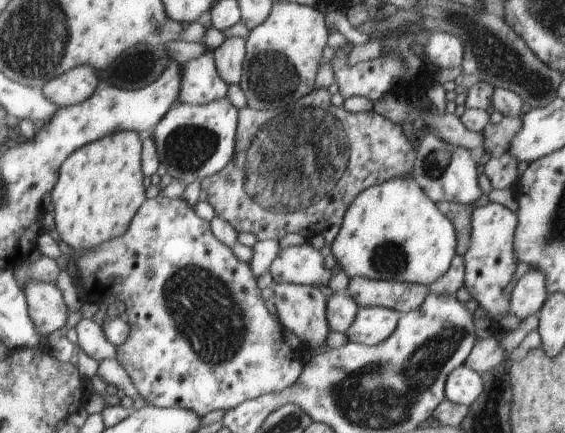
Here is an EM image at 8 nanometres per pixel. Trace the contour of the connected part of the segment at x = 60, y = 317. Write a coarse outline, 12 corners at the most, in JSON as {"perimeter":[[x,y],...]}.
{"perimeter":[[54,283],[25,285],[28,310],[45,339],[69,310]]}

